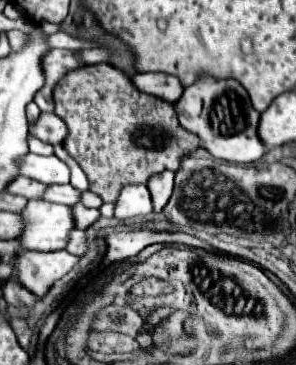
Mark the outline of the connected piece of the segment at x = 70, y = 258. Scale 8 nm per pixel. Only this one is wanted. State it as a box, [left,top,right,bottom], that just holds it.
[18,251,80,297]

